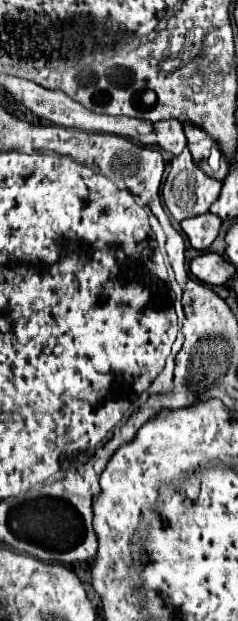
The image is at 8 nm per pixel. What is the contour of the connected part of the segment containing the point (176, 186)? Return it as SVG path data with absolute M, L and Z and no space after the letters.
M186 146L180 156L174 156L172 158L170 174L168 174L168 178L164 182L164 188L162 188L162 198L164 198L164 204L168 206L170 214L174 216L174 220L176 222L182 222L184 218L190 218L190 216L198 216L198 214L208 212L210 204L218 198L220 188L222 188L222 182L218 182L216 178L208 176L200 168L196 168L196 164L192 160L192 154L188 152L188 146Z

